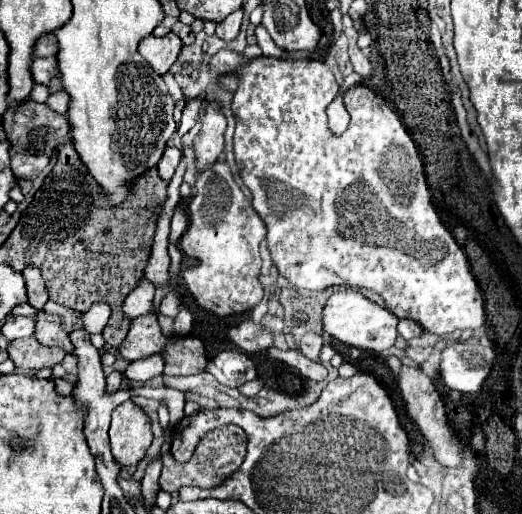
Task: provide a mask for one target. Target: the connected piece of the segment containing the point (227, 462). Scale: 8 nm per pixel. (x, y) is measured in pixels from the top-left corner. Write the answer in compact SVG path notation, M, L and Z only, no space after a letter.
M229 424L229 426L221 426L213 430L211 434L207 434L207 438L197 446L197 452L187 464L179 464L175 462L175 458L171 458L171 454L163 454L161 456L163 470L159 478L161 490L177 492L181 486L203 486L203 488L219 486L223 478L229 478L237 470L237 466L241 466L245 446L247 446L247 436L243 434L243 430L239 426Z

